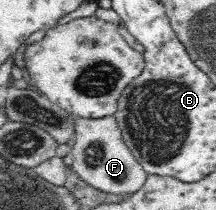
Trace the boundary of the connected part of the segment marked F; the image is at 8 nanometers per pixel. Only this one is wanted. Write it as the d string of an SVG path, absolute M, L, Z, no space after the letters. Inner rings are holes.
M114 116L105 118L75 119L75 143L71 153L74 162L71 170L89 186L107 194L135 194L145 184L150 175L135 158L123 139L119 123Z

